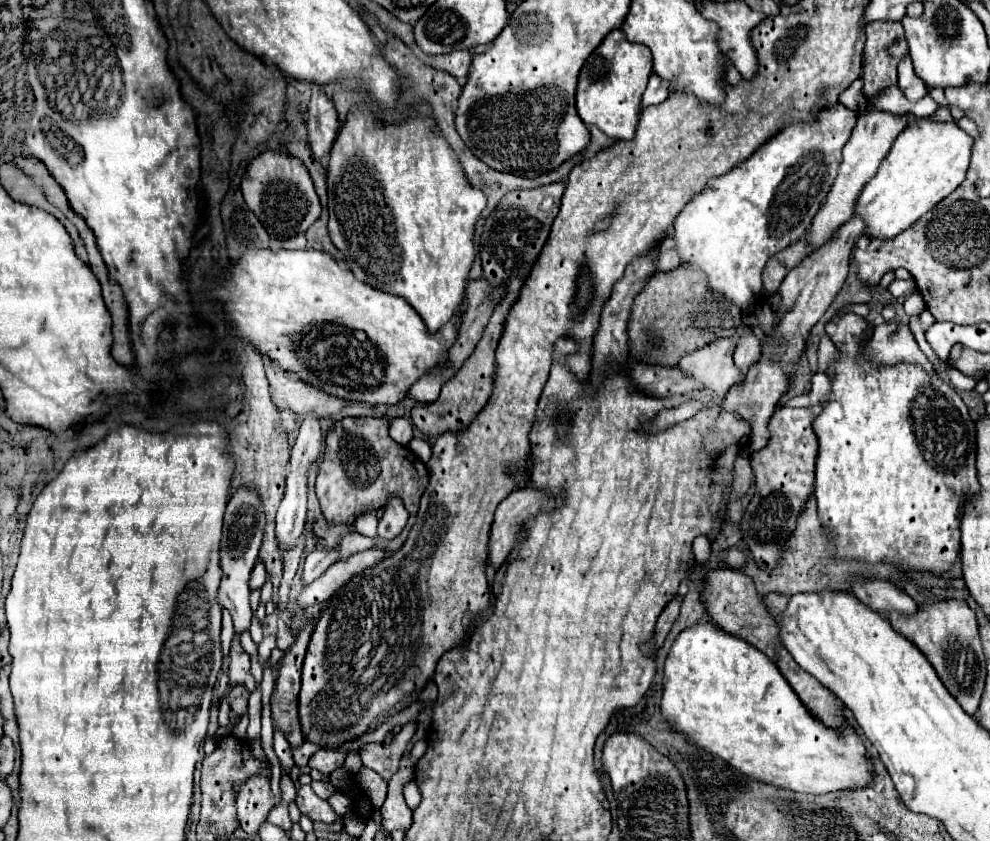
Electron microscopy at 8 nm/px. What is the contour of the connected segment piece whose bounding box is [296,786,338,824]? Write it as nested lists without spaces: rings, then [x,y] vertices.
[[[300,786],[298,796],[296,796],[296,806],[300,808],[302,814],[306,814],[310,820],[322,820],[326,824],[334,822],[338,816],[332,812],[330,804],[314,794],[310,786]]]

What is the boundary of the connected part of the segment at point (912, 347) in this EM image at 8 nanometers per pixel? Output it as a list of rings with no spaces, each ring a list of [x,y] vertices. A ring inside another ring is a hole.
[[[900,322],[880,324],[874,328],[872,338],[866,344],[864,358],[882,364],[898,364],[898,362],[918,362],[930,374],[934,374],[932,364],[928,362],[926,354],[920,350],[910,326]]]

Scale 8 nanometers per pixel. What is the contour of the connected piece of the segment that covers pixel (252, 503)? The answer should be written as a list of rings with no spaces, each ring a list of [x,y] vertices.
[[[236,490],[234,496],[228,502],[226,514],[224,514],[224,534],[220,544],[220,568],[222,568],[222,582],[218,588],[218,604],[226,608],[234,620],[234,632],[240,638],[242,632],[250,630],[252,624],[252,610],[250,610],[250,572],[258,560],[258,550],[262,544],[264,534],[264,510],[258,494],[252,490]]]

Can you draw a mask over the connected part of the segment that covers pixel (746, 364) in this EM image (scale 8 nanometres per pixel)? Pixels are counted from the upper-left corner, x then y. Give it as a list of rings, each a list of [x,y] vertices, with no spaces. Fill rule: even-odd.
[[[748,328],[740,334],[738,346],[736,346],[736,354],[734,354],[734,362],[738,366],[738,370],[742,372],[742,376],[746,374],[746,370],[760,358],[760,340],[756,338],[756,334]]]

